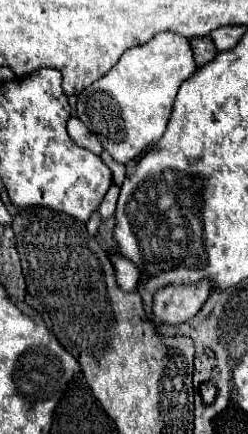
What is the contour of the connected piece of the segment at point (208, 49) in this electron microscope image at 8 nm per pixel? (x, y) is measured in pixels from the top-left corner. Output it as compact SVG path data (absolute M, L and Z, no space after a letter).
M210 36L192 38L192 40L190 40L190 44L192 44L194 58L196 58L196 64L198 64L198 66L204 66L204 64L208 64L208 62L210 62L210 60L216 56L216 52L218 52Z

